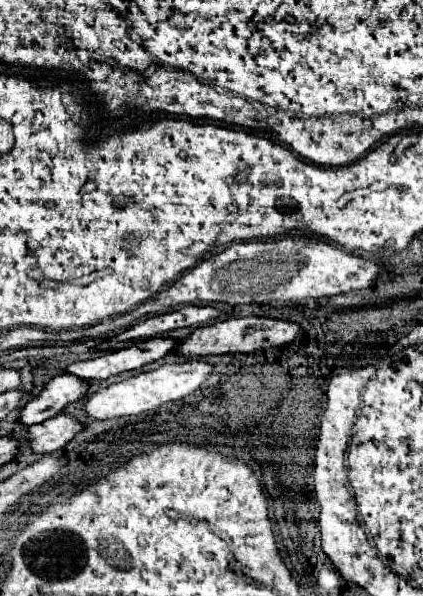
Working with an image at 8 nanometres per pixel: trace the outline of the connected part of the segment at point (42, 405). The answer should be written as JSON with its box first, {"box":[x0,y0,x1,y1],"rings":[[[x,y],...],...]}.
{"box":[21,374,89,426],"rings":[[[59,374],[47,382],[43,392],[35,396],[23,410],[21,422],[31,426],[59,414],[67,404],[79,402],[89,390],[89,382],[75,374]]]}

